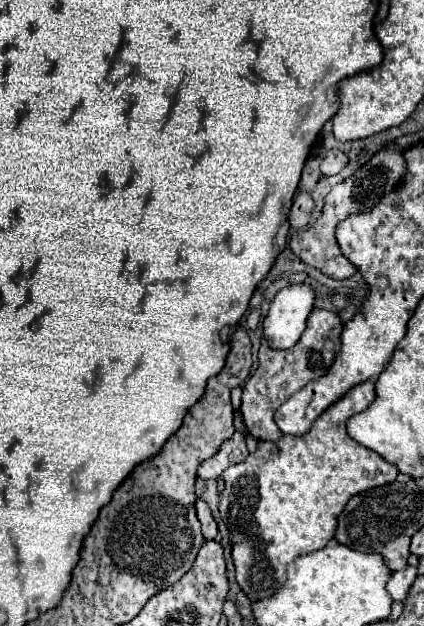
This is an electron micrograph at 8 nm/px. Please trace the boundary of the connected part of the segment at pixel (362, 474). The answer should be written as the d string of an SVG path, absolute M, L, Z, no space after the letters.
M374 380L362 382L352 388L340 402L330 406L304 436L284 436L276 442L258 442L258 450L248 454L240 464L234 464L224 470L226 488L220 498L220 512L230 528L232 540L232 560L236 566L236 582L248 594L252 602L270 598L284 586L288 564L302 556L324 548L336 534L338 516L348 504L348 500L376 484L388 484L396 478L398 468L378 452L364 448L354 442L346 432L346 422L352 414L366 410L376 398Z

